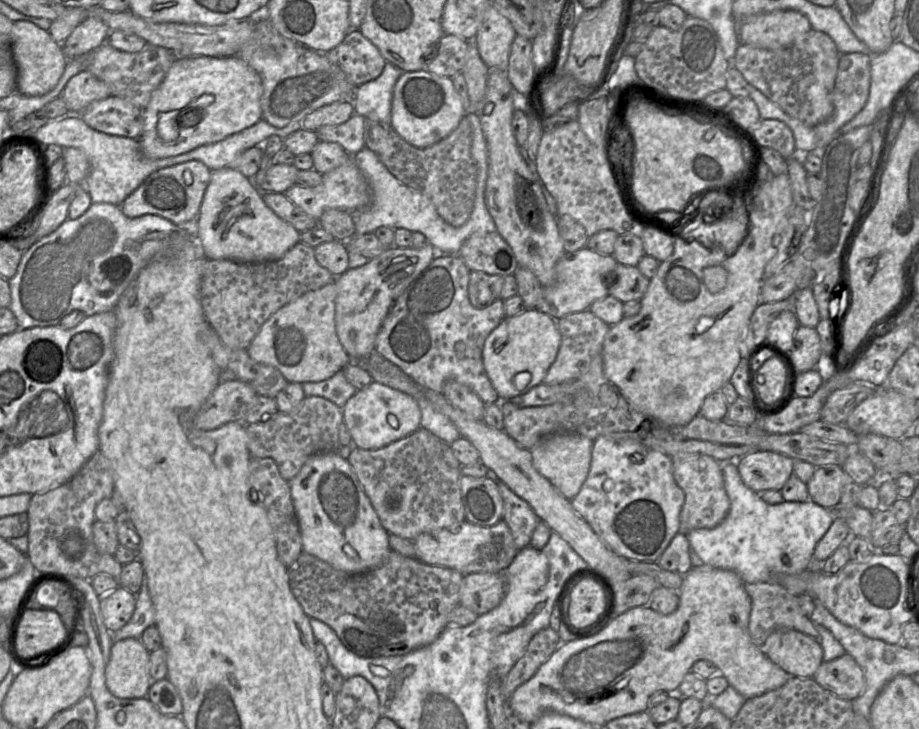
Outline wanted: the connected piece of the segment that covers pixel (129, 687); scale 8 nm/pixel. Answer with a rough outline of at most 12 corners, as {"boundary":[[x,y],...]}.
{"boundary":[[140,639],[114,640],[105,669],[117,698],[145,698],[150,652]]}

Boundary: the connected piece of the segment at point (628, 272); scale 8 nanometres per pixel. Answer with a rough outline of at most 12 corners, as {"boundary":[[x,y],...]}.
{"boundary":[[617,263],[609,295],[640,301],[650,280],[637,266]]}

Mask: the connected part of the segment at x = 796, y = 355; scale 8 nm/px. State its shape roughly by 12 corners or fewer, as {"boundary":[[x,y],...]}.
{"boundary":[[799,325],[789,352],[799,374],[822,368],[815,328]]}

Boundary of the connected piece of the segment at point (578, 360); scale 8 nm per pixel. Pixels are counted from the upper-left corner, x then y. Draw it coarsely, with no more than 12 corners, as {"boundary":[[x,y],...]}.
{"boundary":[[589,310],[557,320],[561,344],[543,380],[571,381],[601,354],[608,324]]}

